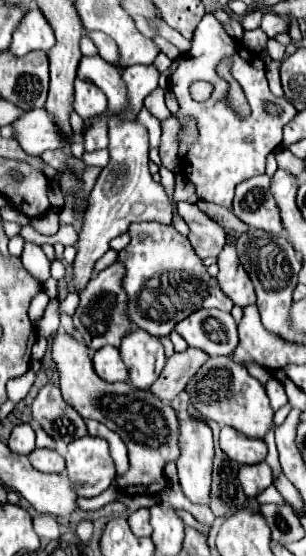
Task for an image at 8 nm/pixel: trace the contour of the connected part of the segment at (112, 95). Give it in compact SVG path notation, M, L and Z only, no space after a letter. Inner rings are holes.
M98 55L80 59L78 79L90 81L96 87L100 87L106 93L106 97L108 97L110 111L118 111L118 107L122 107L122 103L126 103L126 95L122 95L120 71L114 71L114 67L110 67Z

